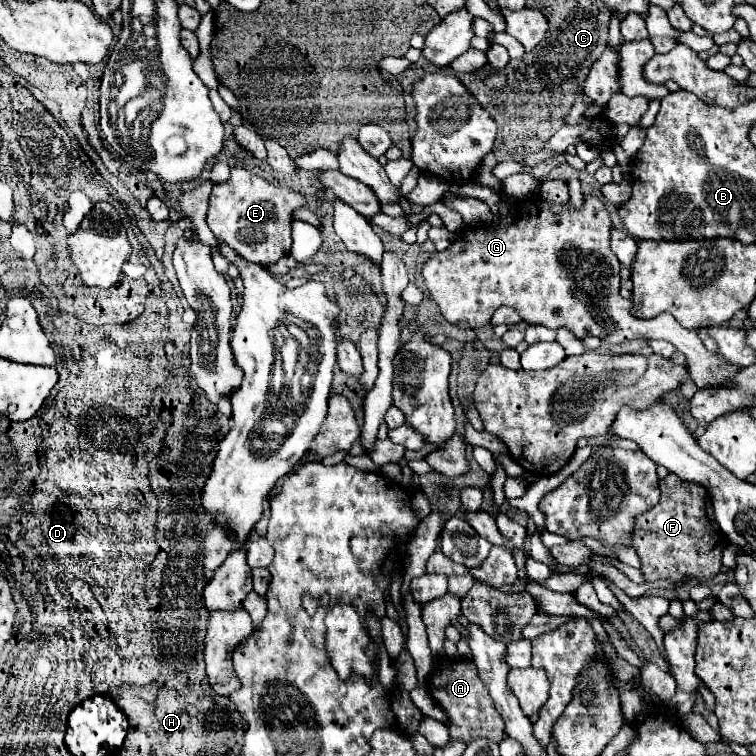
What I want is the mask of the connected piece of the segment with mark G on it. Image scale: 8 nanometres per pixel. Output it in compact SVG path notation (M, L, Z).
M583 193L583 207L575 209L569 203L553 205L547 203L539 195L531 195L527 201L513 205L513 223L507 227L487 225L479 229L467 229L461 233L463 245L451 245L449 249L435 253L423 265L423 279L425 285L437 301L443 317L457 325L457 327L485 327L489 325L493 313L507 305L513 307L519 317L529 325L545 325L549 329L569 329L577 339L585 339L587 335L609 339L611 343L623 343L627 339L665 339L673 343L689 363L691 379L699 391L715 389L735 379L741 371L737 363L725 361L723 355L711 353L705 349L701 339L695 331L689 331L673 319L669 313L661 313L649 321L637 319L631 315L631 299L623 299L619 295L619 259L609 249L609 231L611 231L611 217L605 203L595 193Z

